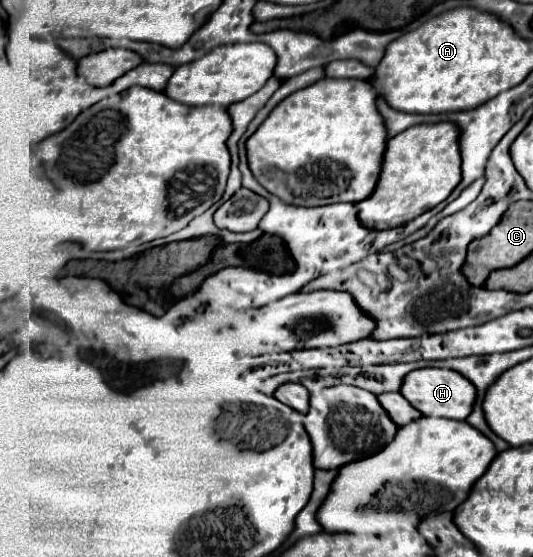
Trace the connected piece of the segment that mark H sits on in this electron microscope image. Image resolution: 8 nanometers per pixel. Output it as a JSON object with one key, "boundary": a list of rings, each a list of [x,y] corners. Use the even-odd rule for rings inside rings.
{"boundary":[[[421,368],[413,370],[403,378],[401,390],[409,404],[417,408],[423,416],[437,416],[437,418],[451,418],[451,420],[465,420],[473,410],[475,390],[467,378],[461,378],[455,370],[445,368]]]}

